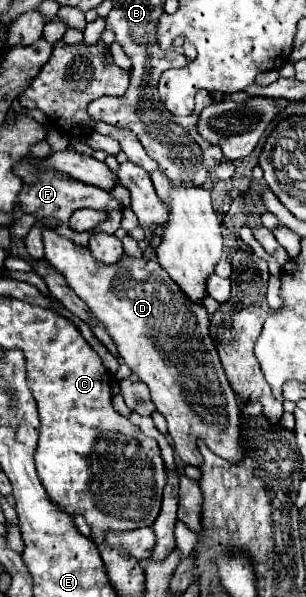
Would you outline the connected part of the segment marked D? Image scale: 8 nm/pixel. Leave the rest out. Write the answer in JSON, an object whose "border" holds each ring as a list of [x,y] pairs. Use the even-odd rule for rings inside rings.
{"border":[[[42,227],[42,243],[46,261],[68,279],[68,285],[88,305],[94,317],[108,329],[116,349],[120,351],[122,361],[148,385],[156,409],[164,415],[168,423],[168,435],[174,441],[174,451],[178,453],[178,457],[186,465],[198,467],[202,463],[202,455],[196,447],[196,439],[200,437],[216,455],[238,461],[242,457],[242,443],[238,435],[240,407],[236,393],[232,391],[224,375],[216,345],[210,337],[210,315],[206,307],[200,301],[192,301],[186,293],[182,293],[182,289],[154,259],[136,259],[124,253],[118,263],[106,265],[102,261],[96,261],[90,255],[88,247],[78,247],[74,241],[64,239],[50,227]]]}

